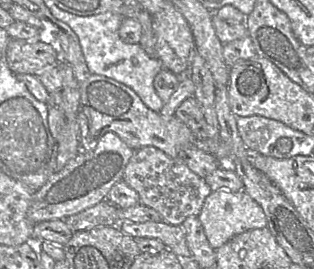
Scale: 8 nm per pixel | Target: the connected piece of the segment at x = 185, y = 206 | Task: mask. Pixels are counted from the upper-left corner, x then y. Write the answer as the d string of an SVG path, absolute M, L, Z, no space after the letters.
M155 147L135 150L123 179L134 189L140 203L158 212L170 225L181 225L188 217L198 216L205 199L213 192L204 178L192 172L180 158L171 158Z

